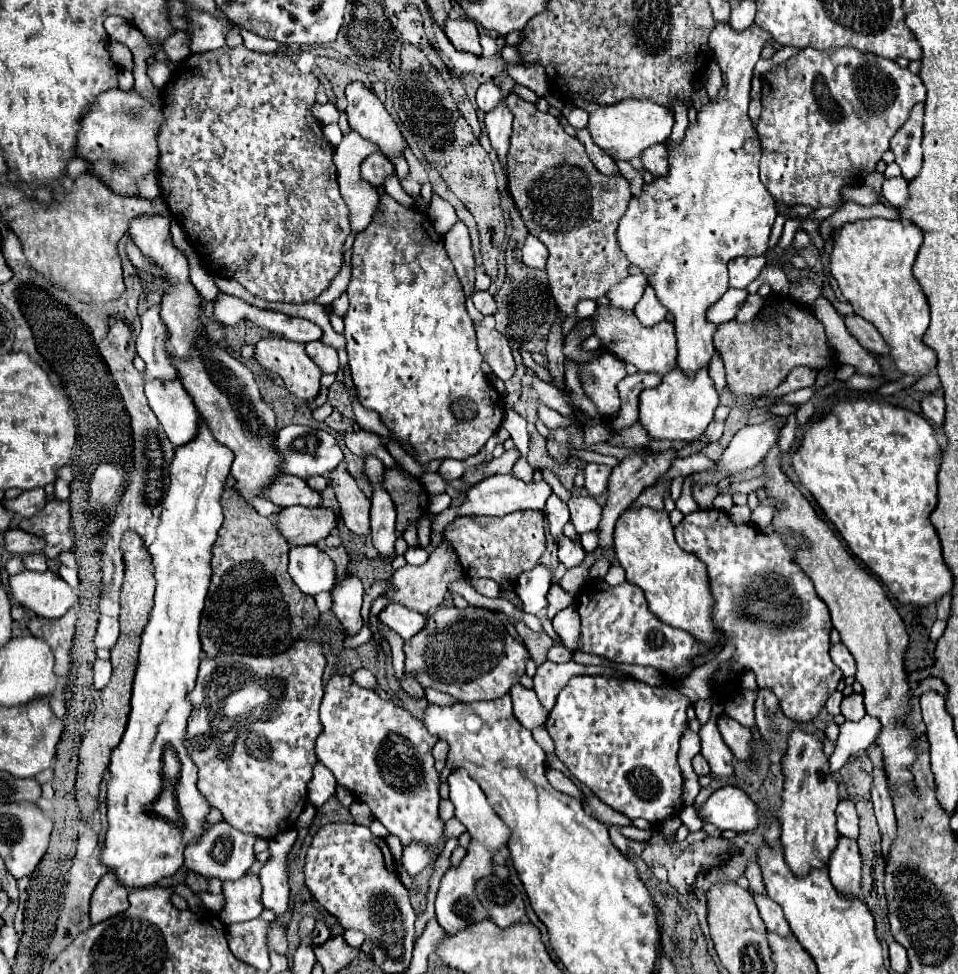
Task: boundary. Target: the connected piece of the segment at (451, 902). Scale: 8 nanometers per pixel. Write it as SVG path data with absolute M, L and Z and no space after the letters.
M466 770L452 772L448 776L448 784L450 784L450 800L456 806L456 818L472 834L472 844L468 848L466 858L462 860L462 864L458 868L450 868L442 876L442 882L440 882L440 888L436 894L436 920L448 934L456 934L458 930L466 928L468 924L488 918L488 912L484 910L484 906L480 904L480 900L474 894L474 882L482 876L492 874L492 856L500 846L504 846L508 842L510 828L500 820L500 816L488 804L480 786L466 774Z

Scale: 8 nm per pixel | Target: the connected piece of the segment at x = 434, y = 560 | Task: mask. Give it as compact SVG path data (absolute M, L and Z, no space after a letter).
M446 538L442 540L440 546L436 546L428 558L426 564L422 566L404 566L400 570L396 570L392 576L392 582L390 586L386 588L386 592L382 594L384 598L396 602L396 604L402 604L410 610L416 610L416 612L430 612L434 608L440 606L440 602L444 600L444 594L448 592L448 584L454 582L454 580L460 580L464 578L462 574L462 566L456 568L456 562L458 562L458 556L454 554L454 548L450 546L450 542L446 542Z

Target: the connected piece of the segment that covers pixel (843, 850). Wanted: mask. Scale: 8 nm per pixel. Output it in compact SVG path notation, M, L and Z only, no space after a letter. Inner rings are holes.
M840 836L838 846L834 848L834 854L830 854L828 872L830 872L832 884L848 898L862 898L860 868L862 868L862 860L858 854L856 840Z

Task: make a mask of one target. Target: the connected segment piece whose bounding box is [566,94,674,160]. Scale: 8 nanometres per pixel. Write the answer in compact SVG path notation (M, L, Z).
M566 94L566 98L572 106L582 108L590 114L588 130L592 134L592 140L614 160L632 160L642 150L646 150L654 144L666 142L672 134L674 114L668 108L654 104L650 100L624 100L624 102L618 102L612 106L600 106L600 104L582 100L578 94Z

